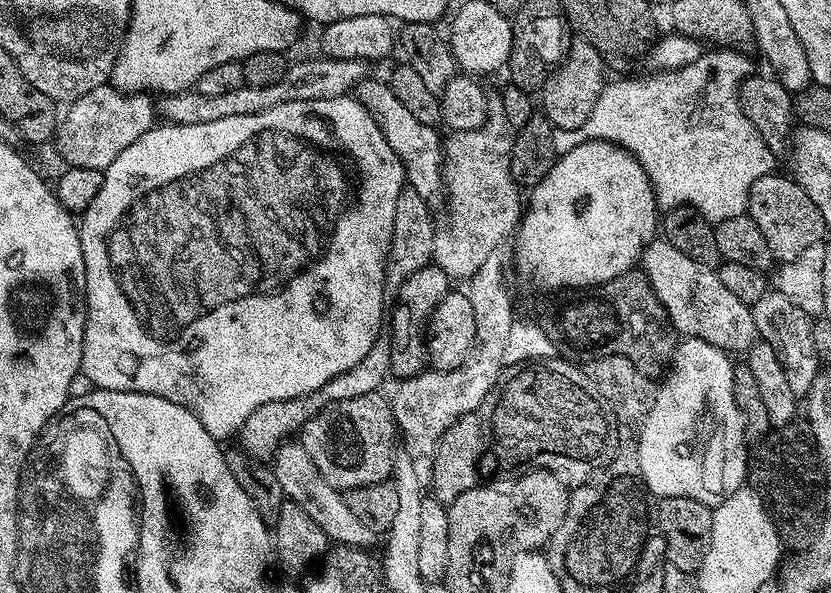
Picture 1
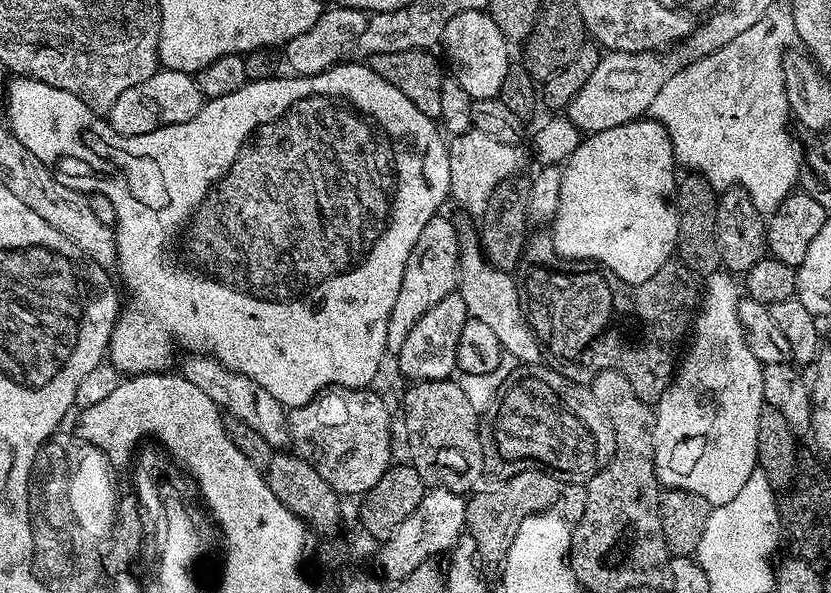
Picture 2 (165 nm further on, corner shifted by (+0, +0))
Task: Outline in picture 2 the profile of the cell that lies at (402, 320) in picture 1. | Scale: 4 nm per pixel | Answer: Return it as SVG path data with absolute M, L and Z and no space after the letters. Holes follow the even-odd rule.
M459 291L451 292L446 298L442 298L442 302L420 313L410 334L406 334L406 342L402 342L398 349L397 356L400 357L396 360L401 374L408 382L447 380L457 371L458 338L462 338L462 326L466 326L468 319L466 302L462 302Z

